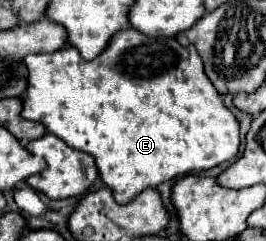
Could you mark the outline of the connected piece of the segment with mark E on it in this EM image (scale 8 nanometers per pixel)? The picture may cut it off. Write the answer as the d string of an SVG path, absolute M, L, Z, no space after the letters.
M127 28L125 32L119 32L113 38L113 44L101 56L97 56L97 60L93 60L93 62L83 60L79 56L77 48L67 44L61 50L51 52L51 54L29 54L29 56L25 56L25 64L27 64L27 70L29 70L29 78L27 78L29 84L27 84L21 116L25 120L35 120L35 122L45 124L47 132L59 136L71 148L77 148L77 150L83 150L83 152L95 156L95 162L97 162L97 168L99 168L99 176L113 190L113 196L115 196L115 200L119 204L127 204L137 194L141 194L145 188L155 188L161 182L171 180L175 176L183 176L183 174L189 174L189 172L195 172L195 170L209 170L209 168L213 168L213 166L217 166L217 164L221 164L225 160L231 160L239 152L241 140L239 140L239 122L237 122L235 114L223 104L219 92L215 90L215 86L205 76L203 60L199 56L199 52L193 46L187 46L187 48L181 46L175 38L149 38L143 32L135 30L135 28Z

